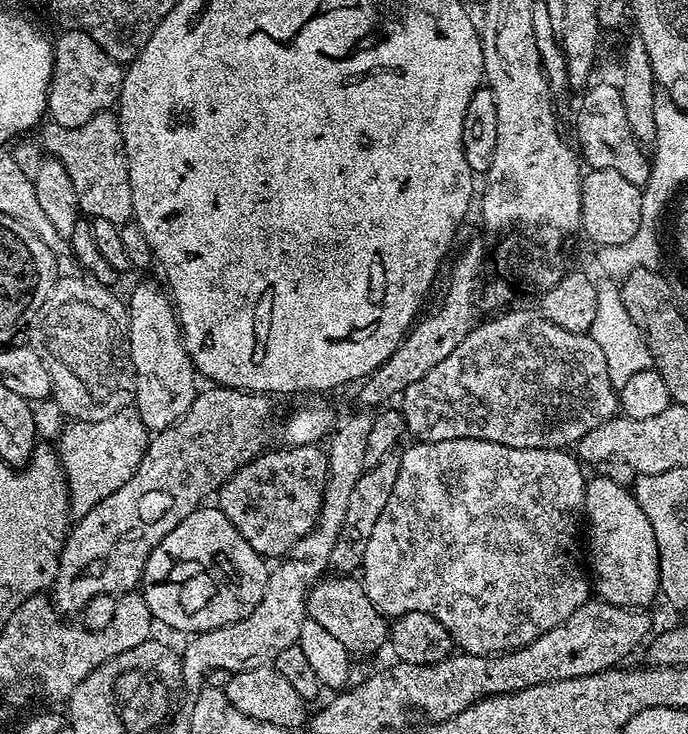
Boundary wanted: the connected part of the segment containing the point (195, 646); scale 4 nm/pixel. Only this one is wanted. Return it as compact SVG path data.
M310 544L308 546L304 546L304 548L292 548L289 552L289 555L286 559L279 561L279 564L276 568L275 566L269 571L269 576L266 584L266 590L263 591L262 600L259 602L258 606L255 607L250 615L246 618L239 620L236 623L230 623L226 626L216 627L214 630L204 631L193 635L189 640L191 640L184 648L181 649L180 657L180 683L178 686L178 691L176 694L176 699L174 702L174 706L177 708L184 708L184 714L194 714L195 703L198 702L198 694L201 692L202 688L205 687L206 683L206 674L210 672L210 670L214 670L216 668L224 668L224 670L228 670L230 672L241 672L242 670L250 670L250 669L258 669L269 667L272 663L275 663L275 660L278 654L282 653L286 650L287 646L295 644L300 639L301 634L301 626L304 624L304 621L307 620L307 605L308 605L308 592L313 584L316 583L319 579L323 577L323 574L329 569L330 566L330 553L329 552L320 552L320 548L312 548Z

